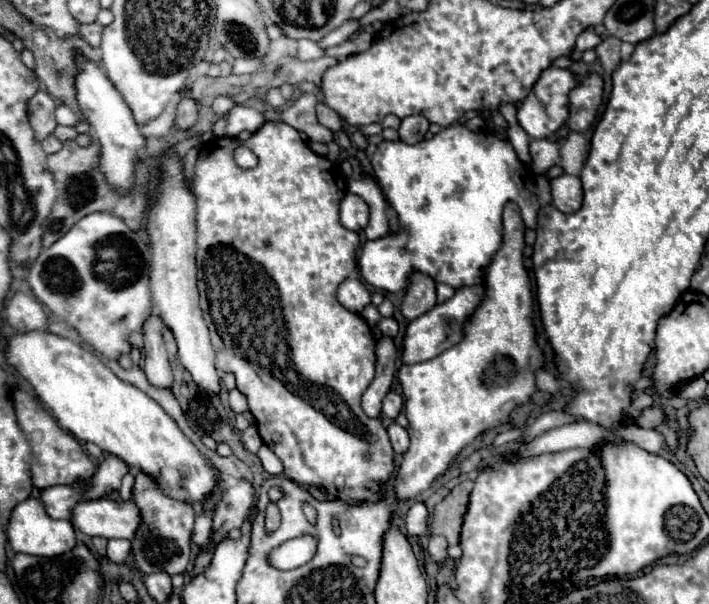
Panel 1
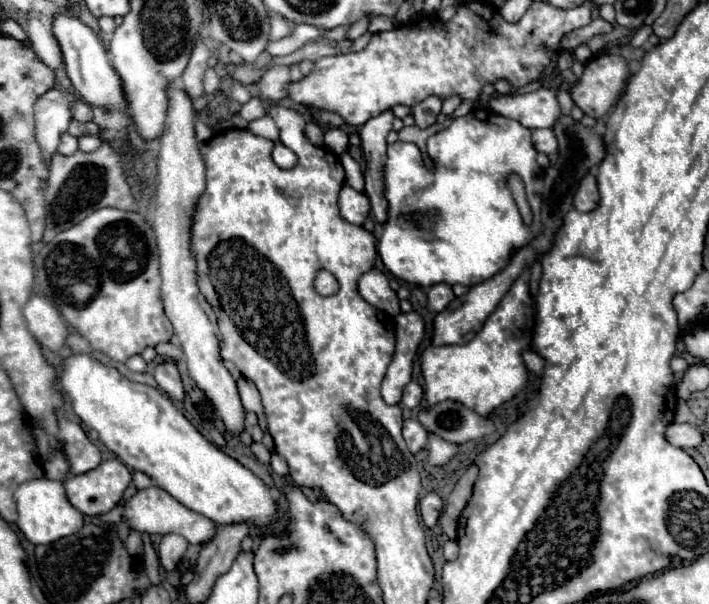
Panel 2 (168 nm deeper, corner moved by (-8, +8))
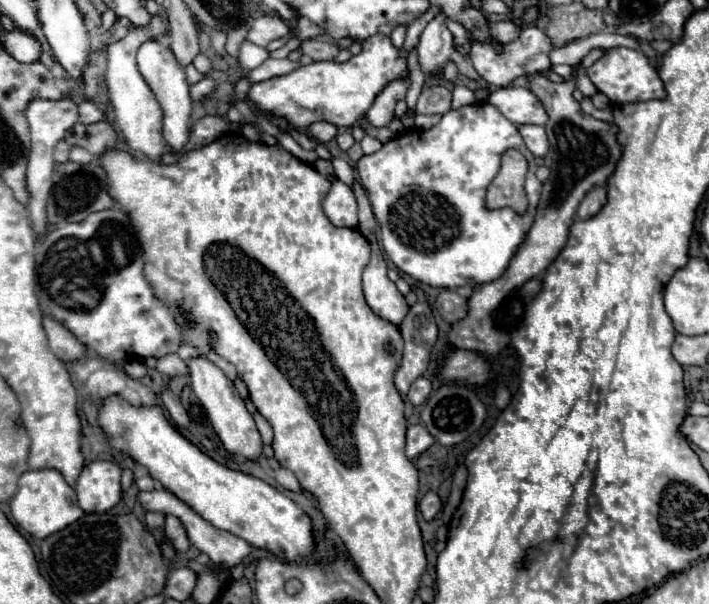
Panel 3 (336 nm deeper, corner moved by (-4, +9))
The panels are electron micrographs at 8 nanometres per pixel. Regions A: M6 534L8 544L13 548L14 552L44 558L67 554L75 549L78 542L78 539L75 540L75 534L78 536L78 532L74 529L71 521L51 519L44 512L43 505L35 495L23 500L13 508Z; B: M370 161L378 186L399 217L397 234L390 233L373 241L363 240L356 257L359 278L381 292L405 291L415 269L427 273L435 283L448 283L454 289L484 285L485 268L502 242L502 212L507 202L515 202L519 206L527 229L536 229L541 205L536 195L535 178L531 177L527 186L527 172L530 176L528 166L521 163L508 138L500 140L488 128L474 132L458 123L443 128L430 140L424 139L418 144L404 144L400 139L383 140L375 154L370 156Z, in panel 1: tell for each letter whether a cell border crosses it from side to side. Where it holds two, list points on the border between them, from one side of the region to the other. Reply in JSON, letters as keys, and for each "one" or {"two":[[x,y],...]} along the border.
{"A":"one","B":"one"}

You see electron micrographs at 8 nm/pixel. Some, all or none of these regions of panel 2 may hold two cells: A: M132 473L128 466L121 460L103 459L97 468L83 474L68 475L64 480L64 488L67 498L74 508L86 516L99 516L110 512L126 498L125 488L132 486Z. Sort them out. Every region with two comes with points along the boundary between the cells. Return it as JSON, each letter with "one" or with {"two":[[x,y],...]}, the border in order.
{"A":"one"}

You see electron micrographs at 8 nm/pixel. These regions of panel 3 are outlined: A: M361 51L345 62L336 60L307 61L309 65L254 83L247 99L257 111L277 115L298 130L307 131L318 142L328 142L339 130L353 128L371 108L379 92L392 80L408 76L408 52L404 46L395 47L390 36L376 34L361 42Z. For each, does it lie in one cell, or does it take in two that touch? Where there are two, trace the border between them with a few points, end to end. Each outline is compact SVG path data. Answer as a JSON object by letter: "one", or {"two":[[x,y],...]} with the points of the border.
{"A":{"two":[[305,129],[317,120],[332,122],[340,129]]}}

